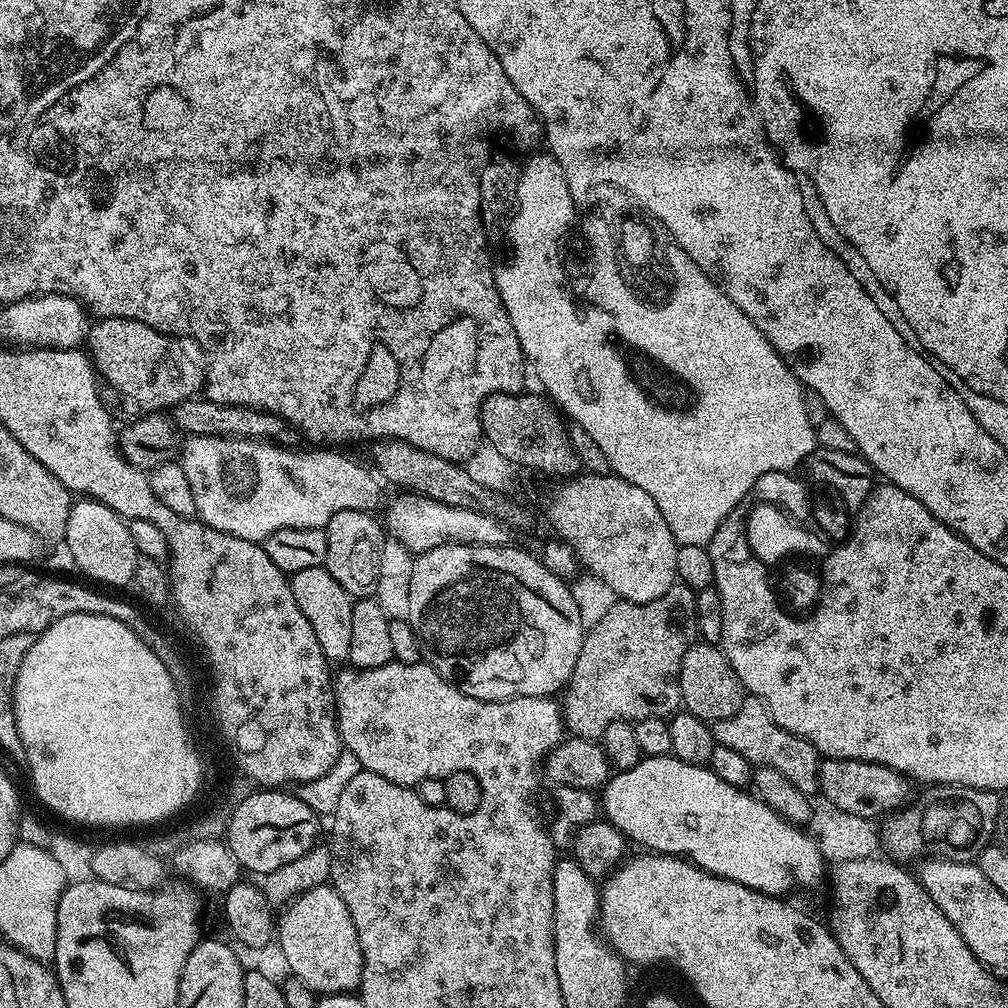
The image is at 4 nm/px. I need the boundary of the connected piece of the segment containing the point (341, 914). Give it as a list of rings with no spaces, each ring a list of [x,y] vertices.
[[[319,884],[295,897],[283,912],[284,917],[278,920],[278,944],[280,940],[287,971],[302,978],[318,994],[355,993],[360,987],[364,965],[362,946],[358,942],[358,930],[354,930],[354,918],[350,918],[350,910],[346,910],[346,902],[342,902],[336,889]]]

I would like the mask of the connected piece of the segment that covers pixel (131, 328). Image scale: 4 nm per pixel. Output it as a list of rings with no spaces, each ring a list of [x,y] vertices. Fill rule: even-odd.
[[[117,316],[97,319],[91,325],[86,348],[99,375],[128,399],[136,414],[171,410],[183,400],[193,399],[206,384],[206,357],[200,345],[191,338],[154,330],[146,322]]]

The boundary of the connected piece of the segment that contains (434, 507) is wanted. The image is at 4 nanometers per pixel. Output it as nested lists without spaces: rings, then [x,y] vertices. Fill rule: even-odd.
[[[402,494],[398,502],[394,503],[388,512],[387,527],[412,551],[412,554],[429,552],[431,548],[437,548],[446,543],[454,544],[481,544],[482,546],[498,546],[499,548],[509,547],[513,543],[512,535],[514,529],[505,520],[499,520],[493,513],[487,510],[475,512],[469,508],[459,508],[458,506],[446,506],[442,502],[434,502],[425,496],[415,494]]]

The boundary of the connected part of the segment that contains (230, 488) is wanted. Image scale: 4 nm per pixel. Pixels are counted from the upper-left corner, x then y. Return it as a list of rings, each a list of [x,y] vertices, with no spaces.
[[[229,436],[191,437],[183,447],[182,463],[186,480],[194,490],[196,516],[214,530],[263,542],[267,536],[283,528],[325,529],[330,518],[342,510],[377,511],[376,507],[384,500],[385,485],[371,467],[363,468],[358,461],[340,452],[300,451],[277,448],[271,442],[232,440]]]

